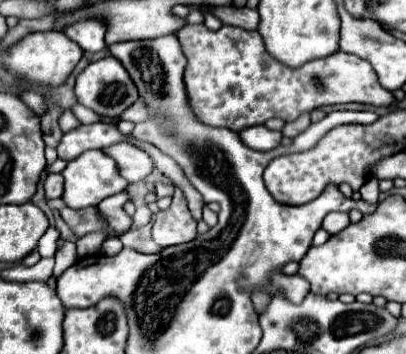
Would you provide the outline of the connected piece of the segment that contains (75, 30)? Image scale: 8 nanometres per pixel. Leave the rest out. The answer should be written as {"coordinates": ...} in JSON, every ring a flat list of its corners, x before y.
{"coordinates":[[83,19,65,29,65,35,75,41,83,51,97,53,105,47,105,25,99,19]]}

